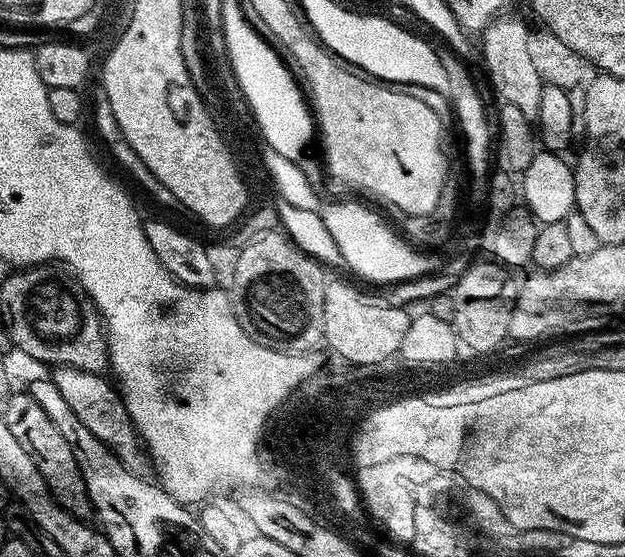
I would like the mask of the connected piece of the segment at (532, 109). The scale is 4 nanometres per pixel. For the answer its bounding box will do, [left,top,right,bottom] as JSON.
[481,16,544,124]

